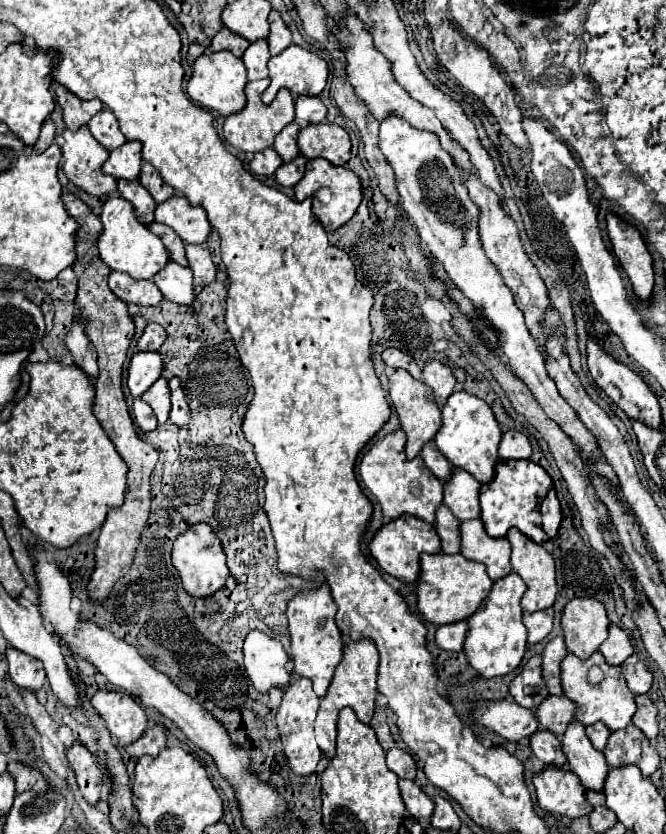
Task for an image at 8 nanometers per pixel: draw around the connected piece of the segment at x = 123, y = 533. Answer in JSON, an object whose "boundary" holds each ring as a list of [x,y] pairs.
{"boundary":[[[65,194],[63,196],[65,208],[67,212],[75,218],[75,222],[79,222],[79,232],[77,232],[77,260],[73,264],[73,270],[77,274],[79,280],[79,290],[77,290],[77,304],[81,308],[83,318],[87,318],[87,336],[93,342],[97,356],[99,356],[99,376],[95,380],[95,416],[101,422],[101,426],[105,428],[107,436],[111,438],[111,442],[115,444],[117,452],[121,454],[121,458],[125,460],[125,464],[129,466],[129,478],[127,478],[127,490],[125,490],[125,502],[111,510],[111,514],[107,514],[107,520],[101,528],[101,534],[97,538],[97,566],[95,572],[91,576],[91,582],[87,586],[87,592],[91,596],[93,602],[103,602],[109,594],[113,584],[121,578],[121,568],[123,566],[131,566],[131,560],[135,558],[135,550],[139,546],[139,536],[141,530],[147,522],[149,516],[149,504],[151,504],[151,486],[149,486],[149,476],[157,464],[159,452],[143,442],[137,436],[137,430],[133,426],[133,420],[129,416],[127,410],[127,402],[123,398],[123,388],[121,388],[121,372],[123,372],[123,362],[127,358],[127,350],[129,344],[135,336],[135,324],[133,318],[127,312],[127,304],[123,300],[119,300],[107,286],[107,278],[111,274],[111,268],[99,258],[99,250],[97,250],[97,238],[99,238],[99,230],[103,230],[99,218],[91,212],[91,208],[87,204],[83,204],[77,196],[73,194]]]}

